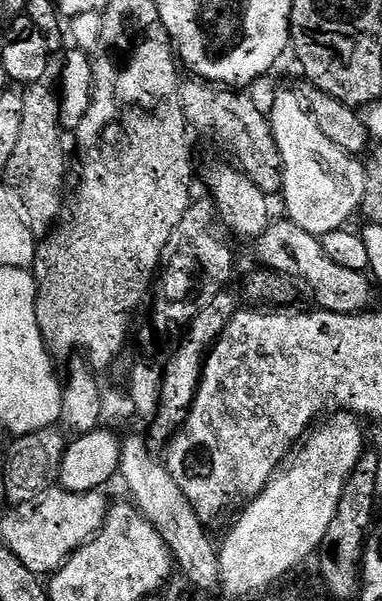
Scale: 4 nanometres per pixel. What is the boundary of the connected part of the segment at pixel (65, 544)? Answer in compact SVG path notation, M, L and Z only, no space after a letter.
M51 488L41 495L42 503L40 498L33 507L35 510L25 515L26 526L22 526L20 562L29 572L37 576L50 576L61 569L70 555L93 540L106 520L108 501L104 495L102 492L73 494L61 488Z

